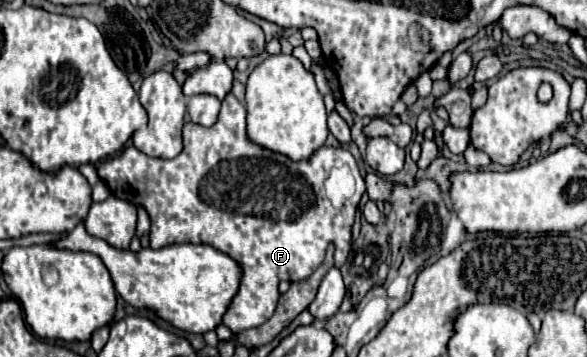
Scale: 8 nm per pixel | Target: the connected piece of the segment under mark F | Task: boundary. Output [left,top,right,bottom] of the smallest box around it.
[98,93,366,333]

